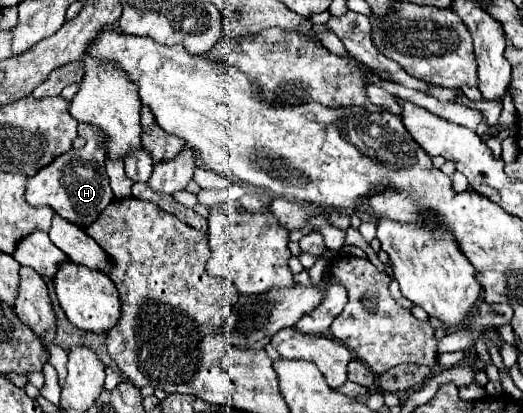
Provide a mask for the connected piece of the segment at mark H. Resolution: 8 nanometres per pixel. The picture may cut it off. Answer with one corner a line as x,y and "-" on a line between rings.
80,122
78,134
85,138
85,146
67,152
65,156
59,156
57,160
53,160
53,164
45,166
37,176
31,176
27,182
25,198
31,206
51,206
61,218
85,230
113,202
113,192
109,186
109,178
105,174
105,154
100,148
100,141
105,141
103,132
95,126

